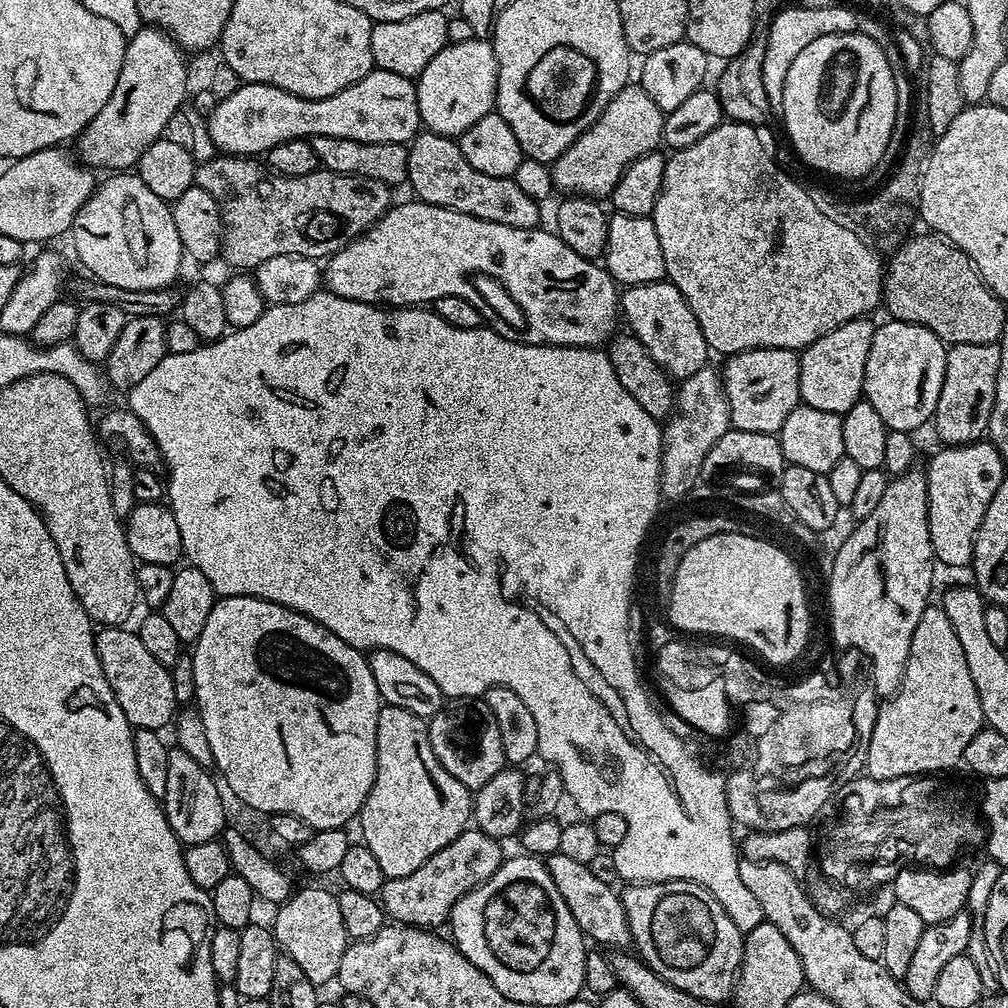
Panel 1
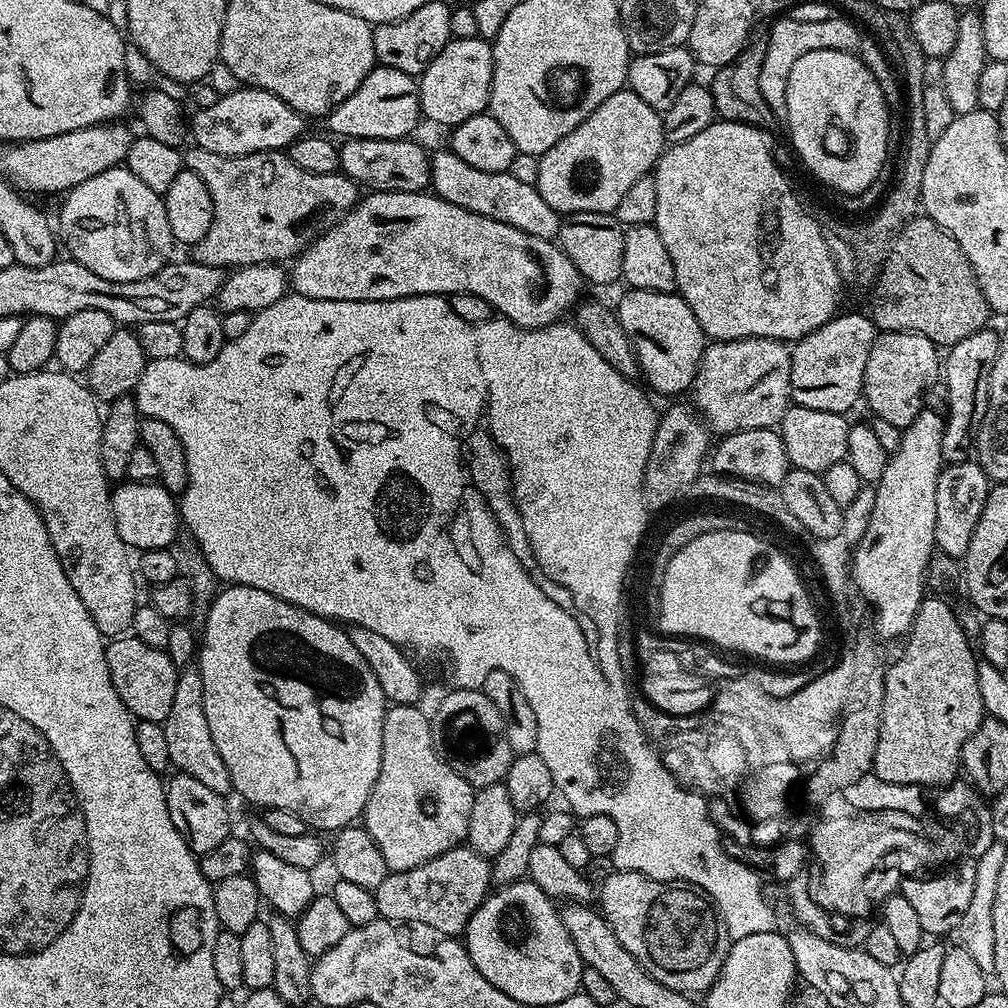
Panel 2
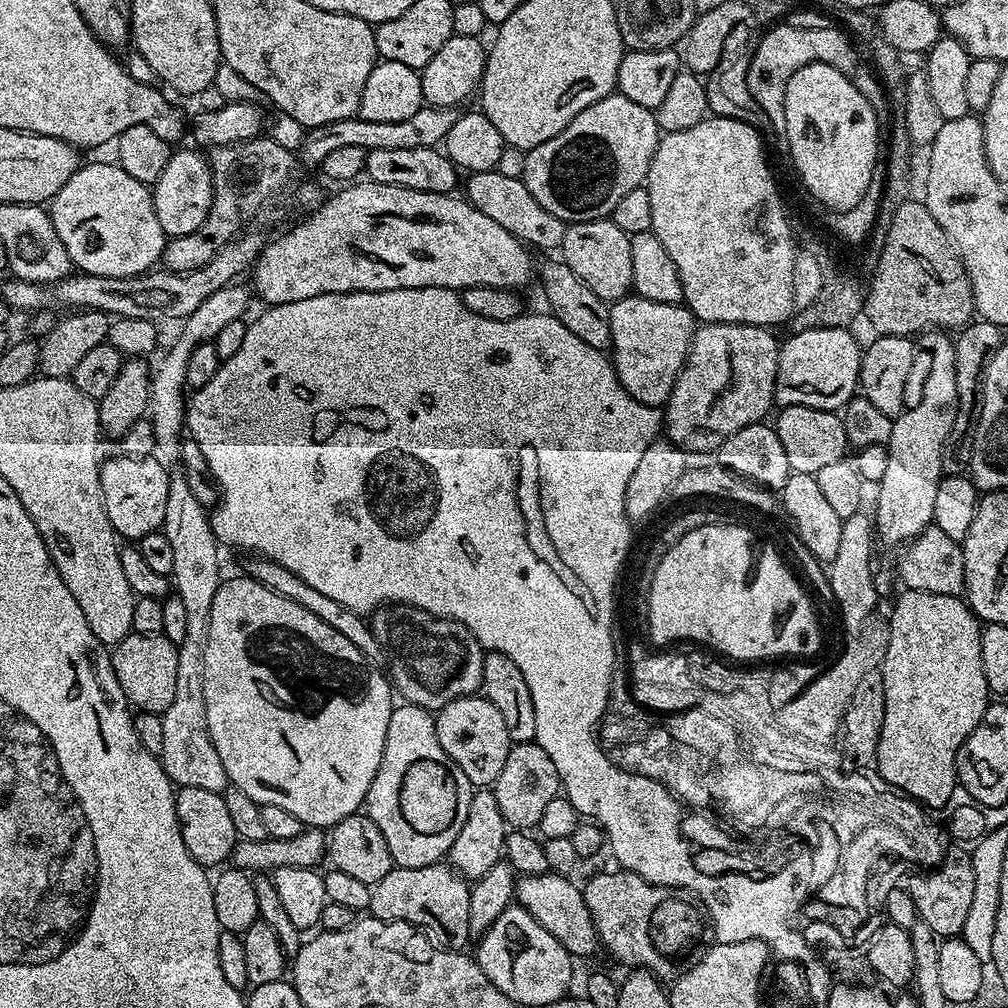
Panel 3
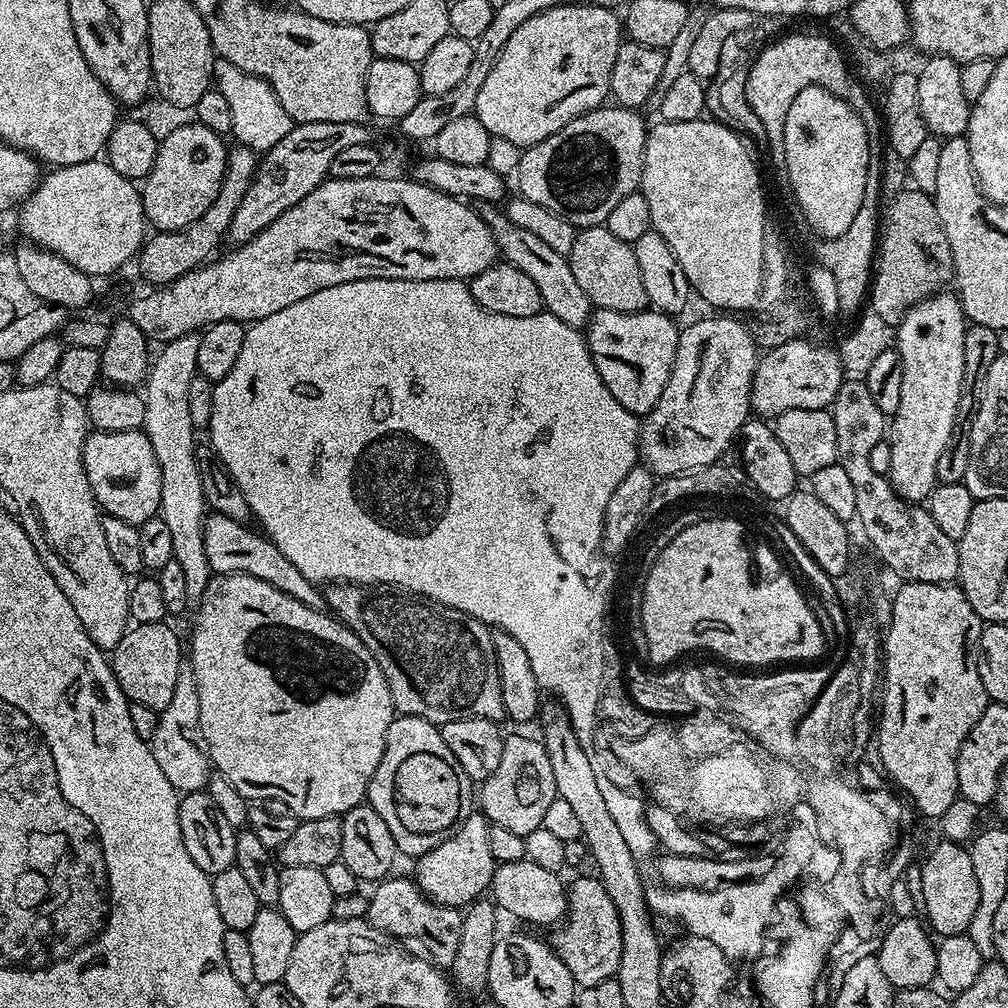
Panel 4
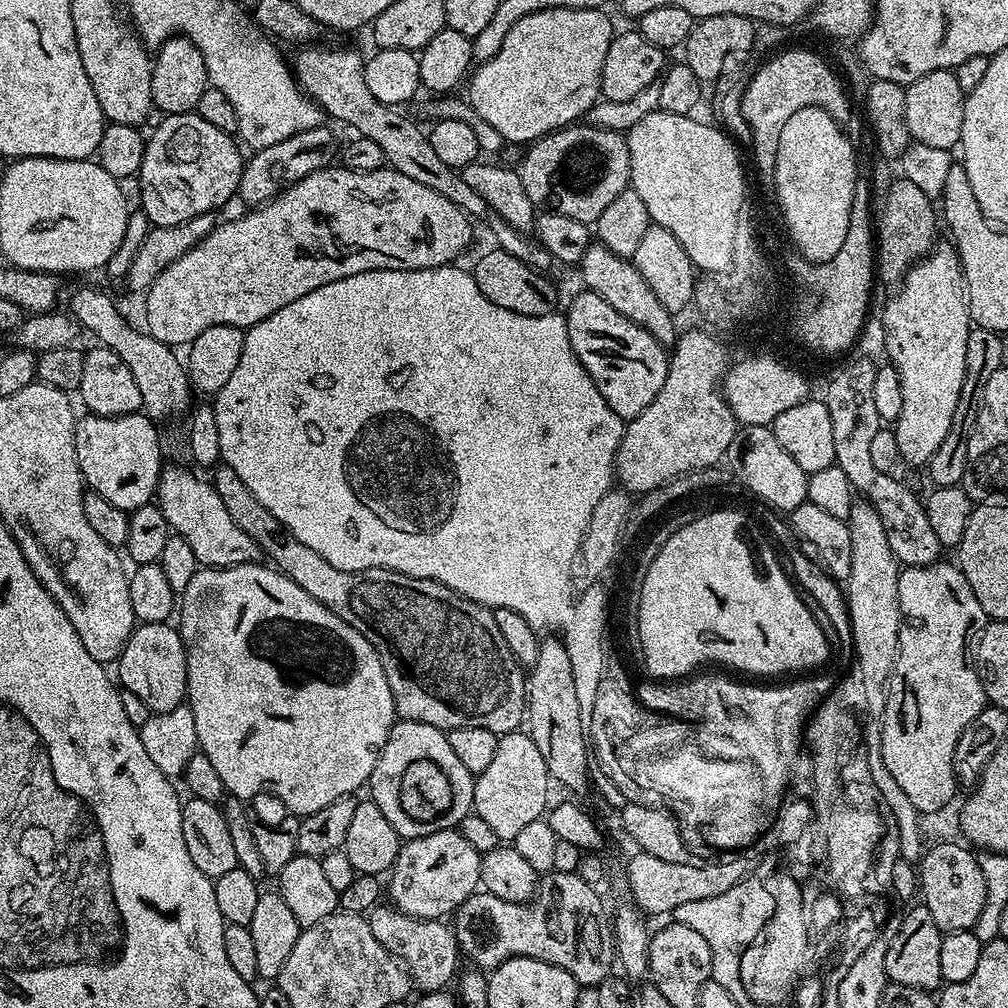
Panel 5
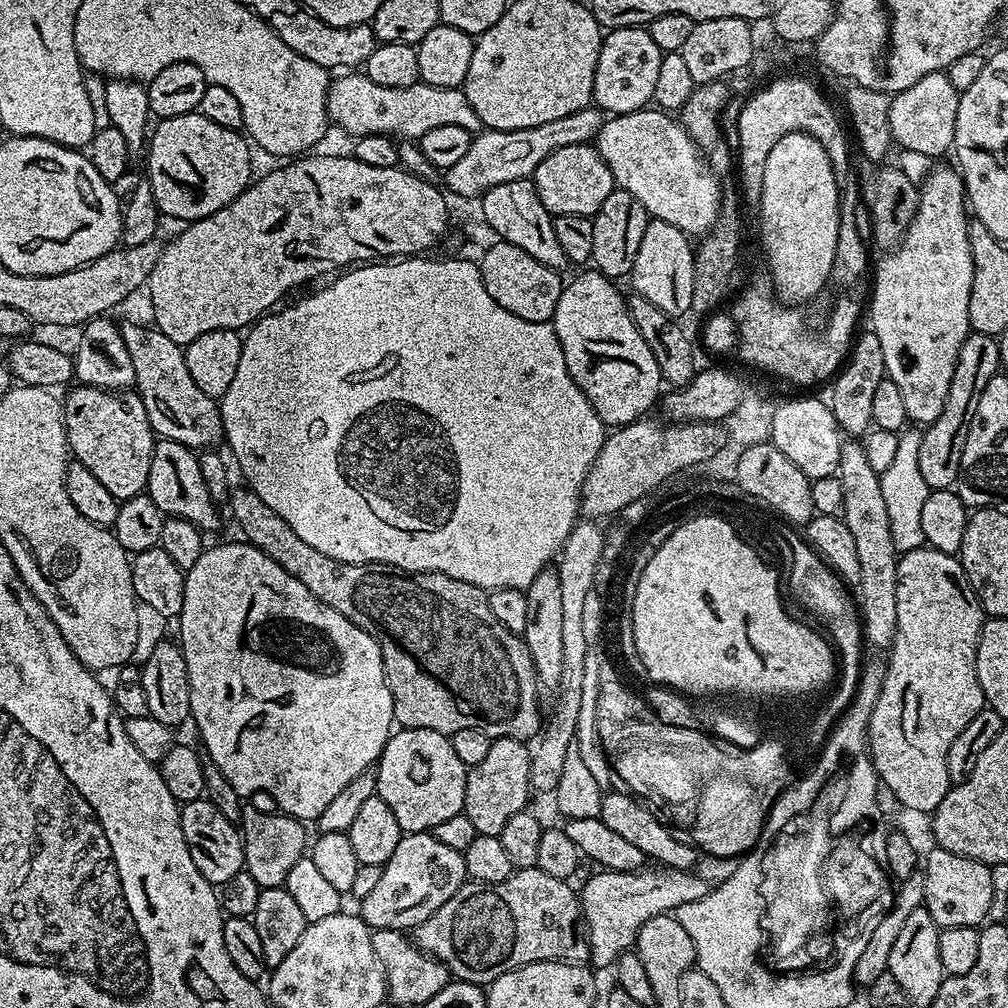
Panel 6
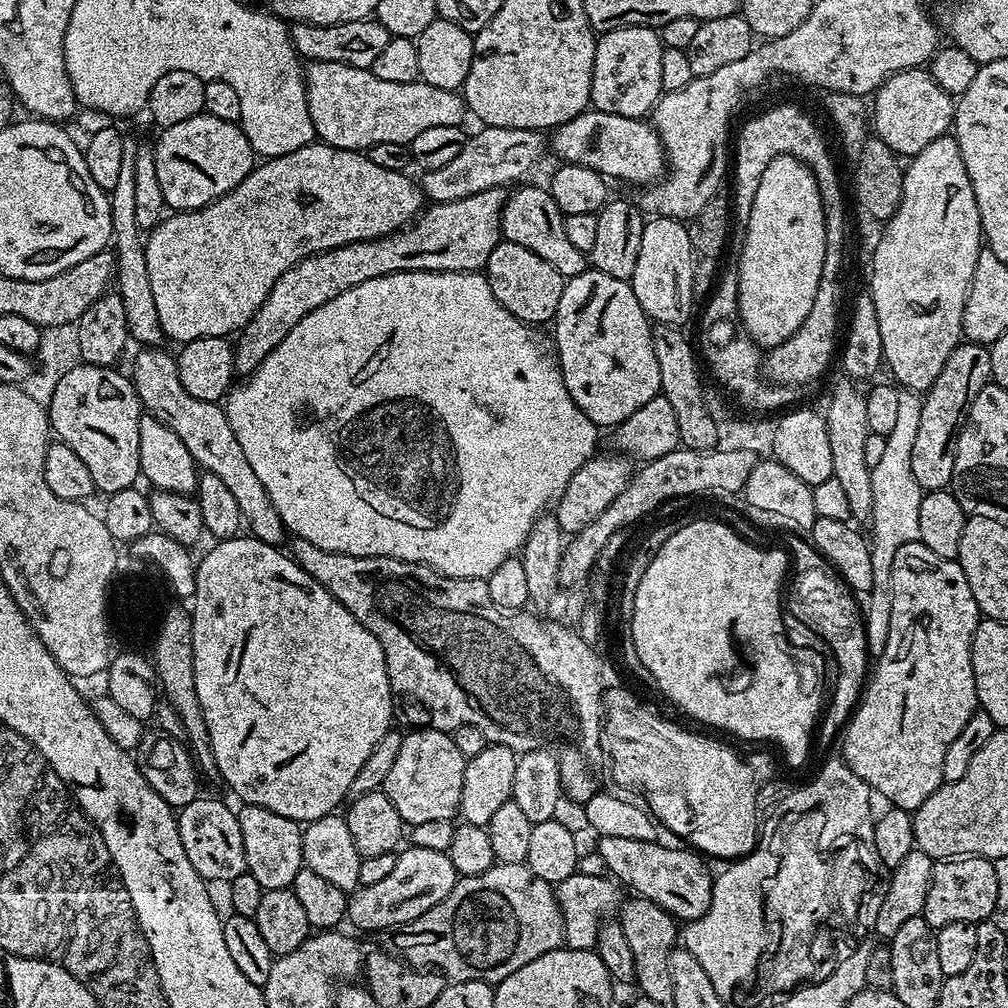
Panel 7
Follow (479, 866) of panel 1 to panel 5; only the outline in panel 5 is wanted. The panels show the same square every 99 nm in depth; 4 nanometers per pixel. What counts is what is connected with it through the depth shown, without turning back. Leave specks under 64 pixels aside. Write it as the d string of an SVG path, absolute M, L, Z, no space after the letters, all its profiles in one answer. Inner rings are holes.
M391 906L373 908L367 913L366 919L374 938L382 942L389 954L402 961L411 983L415 987L417 984L421 993L443 992L449 987L448 983L451 980L453 983L457 979L462 953L456 944L455 931L449 925L447 928L443 919L420 920L416 916L407 916L405 912Z

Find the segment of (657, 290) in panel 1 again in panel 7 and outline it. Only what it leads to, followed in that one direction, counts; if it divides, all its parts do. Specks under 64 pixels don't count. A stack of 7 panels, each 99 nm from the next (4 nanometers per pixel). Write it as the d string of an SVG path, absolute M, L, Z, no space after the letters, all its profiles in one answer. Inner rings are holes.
M593 267L577 276L567 277L562 299L558 301L554 327L554 352L566 390L570 398L574 398L578 410L582 410L582 414L586 414L586 418L590 418L597 429L615 429L623 420L630 418L634 410L646 406L650 398L661 395L658 358L652 341L653 325L642 306L638 306L638 298L634 298L629 281L610 278L610 274L602 274Z

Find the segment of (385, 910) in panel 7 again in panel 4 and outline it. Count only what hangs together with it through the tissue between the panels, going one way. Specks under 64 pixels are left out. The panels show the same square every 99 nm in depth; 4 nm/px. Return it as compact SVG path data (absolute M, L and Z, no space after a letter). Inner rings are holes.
M473 810L456 833L446 842L434 846L415 861L414 879L420 891L435 904L445 904L451 908L463 909L481 899L492 887L492 875L496 872L496 859L490 854L488 819L479 810Z

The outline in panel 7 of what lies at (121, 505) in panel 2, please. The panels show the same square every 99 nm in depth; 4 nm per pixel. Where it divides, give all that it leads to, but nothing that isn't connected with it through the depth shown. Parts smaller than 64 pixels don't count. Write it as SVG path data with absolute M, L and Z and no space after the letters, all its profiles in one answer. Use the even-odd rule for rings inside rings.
M78 363L68 374L63 375L62 380L54 389L48 409L48 422L53 433L58 435L59 443L70 446L86 470L90 470L90 478L94 478L97 489L104 494L111 494L118 490L126 490L133 487L141 479L140 455L138 454L138 422L142 415L142 405L136 386L127 375L115 372L115 367Z

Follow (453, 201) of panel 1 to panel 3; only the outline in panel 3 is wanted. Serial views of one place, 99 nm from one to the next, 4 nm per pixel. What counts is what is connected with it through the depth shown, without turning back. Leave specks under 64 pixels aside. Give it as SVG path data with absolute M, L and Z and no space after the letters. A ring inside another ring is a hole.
M495 170L473 172L467 179L466 199L478 210L482 210L482 214L486 214L486 218L498 222L498 226L502 226L502 230L510 230L510 234L514 234L514 238L523 240L525 245L531 246L533 249L560 249L566 227L565 220L550 214L550 210L546 210L546 206L541 206L538 198L534 198L534 194L530 194L530 190L526 190L523 179L506 178L506 174Z

